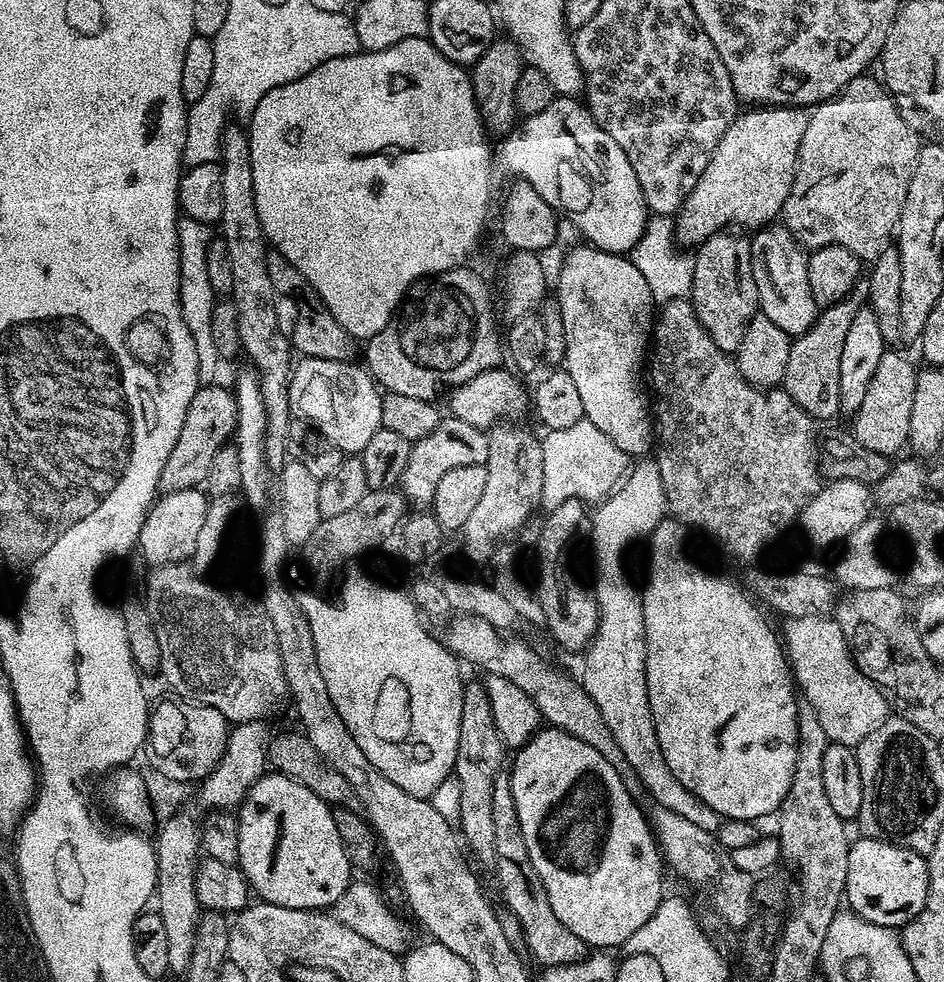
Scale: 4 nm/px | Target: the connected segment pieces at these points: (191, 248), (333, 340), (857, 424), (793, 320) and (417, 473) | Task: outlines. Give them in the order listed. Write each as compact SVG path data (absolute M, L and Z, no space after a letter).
M189 218L181 219L177 223L176 229L180 247L180 316L186 322L186 330L190 330L190 338L194 338L194 350L198 354L201 385L211 384L217 379L216 367L221 367L222 364L218 349L214 346L213 334L210 331L214 293L210 286L210 278L206 275L206 254L209 244L214 239L214 232L207 223Z
M272 250L268 254L268 273L277 297L293 296L296 299L296 321L292 324L292 332L290 328L291 347L301 357L352 360L355 357L356 347L358 347L357 341L346 330L342 330L342 326L338 326L334 314L330 314L330 310L322 302L322 298L314 290L314 286L310 286L310 282L306 282L306 278L302 278L302 270L290 266L290 262L286 262L286 258L281 252Z
M886 350L882 354L882 362L878 362L878 370L874 370L874 378L870 378L870 386L862 398L862 406L858 406L856 415L850 420L850 431L858 442L862 442L862 446L892 458L900 447L908 444L917 371L917 365L899 356L896 350Z
M765 226L751 237L754 282L760 295L759 311L790 338L810 330L816 321L818 306L810 294L808 256L783 226Z
M455 418L441 419L440 425L430 434L426 434L426 438L415 441L411 445L409 458L398 481L399 491L403 493L409 505L431 505L434 489L443 475L449 470L455 470L458 466L484 465L487 457L488 436L481 429Z

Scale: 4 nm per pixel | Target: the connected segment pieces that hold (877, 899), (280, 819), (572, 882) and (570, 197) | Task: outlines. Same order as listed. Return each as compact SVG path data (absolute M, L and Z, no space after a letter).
M853 839L848 850L844 887L847 907L874 926L903 929L926 906L928 861L919 852L885 840L859 839Z
M265 774L255 780L243 804L239 805L236 824L240 855L238 867L244 873L251 891L255 895L257 892L261 896L257 897L265 905L328 910L335 900L342 898L353 879L354 868L342 846L342 838L338 838L338 826L334 826L332 808L322 798L318 798L314 790L286 775Z
M551 726L541 727L518 749L515 756L516 761L513 762L512 768L510 764L510 779L514 806L518 810L520 833L526 842L526 850L530 850L530 862L534 862L534 870L538 870L538 878L542 878L542 886L546 886L546 898L550 898L550 906L554 906L554 914L558 914L558 922L562 922L566 930L574 930L574 934L578 934L578 938L582 938L582 942L593 949L619 949L628 941L630 934L634 934L634 930L642 930L642 926L650 922L650 918L658 910L666 892L664 891L666 864L662 859L660 845L654 835L654 828L649 817L636 805L635 798L628 793L629 785L620 777L618 770L614 770L614 766L610 766L610 762L606 762L606 758L602 758L602 754L598 754L594 746L574 738L569 732L563 732L562 729Z
M557 98L545 112L527 117L523 123L519 125L520 132L518 128L503 137L500 156L505 166L516 178L538 190L550 207L562 214L563 219L565 216L588 239L585 241L591 247L601 248L603 252L631 253L638 238L642 238L650 213L642 186L638 186L638 174L634 174L634 166L630 166L630 158L626 158L622 146L598 126L591 112L576 98Z

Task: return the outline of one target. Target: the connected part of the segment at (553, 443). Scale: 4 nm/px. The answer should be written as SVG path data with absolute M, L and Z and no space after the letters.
M586 418L574 422L574 426L566 426L566 430L549 431L547 435L548 437L543 437L540 445L542 450L540 503L545 509L551 510L562 506L562 502L567 500L599 502L612 493L613 488L624 479L630 467L629 456L621 448L614 446L614 442L610 442L610 438L606 438L606 434L602 434L602 430L598 430L598 426L594 426L594 422L590 422Z

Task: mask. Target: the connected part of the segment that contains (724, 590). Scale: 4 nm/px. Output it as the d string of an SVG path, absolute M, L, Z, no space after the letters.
M666 518L658 522L652 531L648 544L648 585L642 588L644 606L644 641L646 642L646 690L650 702L650 714L654 718L654 730L658 734L658 746L662 746L662 758L666 758L666 766L682 782L690 794L694 794L710 810L726 820L759 821L759 816L768 816L779 809L786 798L786 790L790 790L790 782L794 778L794 762L796 761L796 739L798 738L798 689L794 683L794 675L786 655L785 645L781 637L764 621L764 616L751 604L753 601L746 595L743 587L735 588L728 580L699 568L692 560L687 560L680 551L684 548L684 521Z

